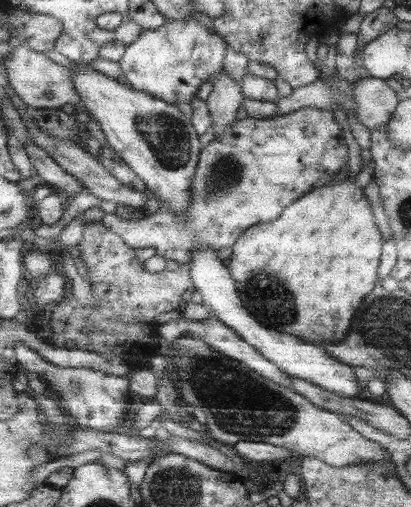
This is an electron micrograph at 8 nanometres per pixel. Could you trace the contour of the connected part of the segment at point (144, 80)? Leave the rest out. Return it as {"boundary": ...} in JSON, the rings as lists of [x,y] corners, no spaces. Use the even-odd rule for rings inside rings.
{"boundary":[[[190,16],[176,22],[167,20],[156,31],[144,29],[138,39],[127,46],[118,63],[128,86],[134,90],[148,93],[170,105],[190,104],[210,75],[223,69],[226,49],[226,42],[220,36]]]}

